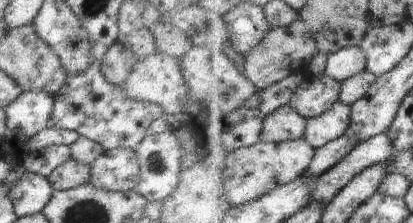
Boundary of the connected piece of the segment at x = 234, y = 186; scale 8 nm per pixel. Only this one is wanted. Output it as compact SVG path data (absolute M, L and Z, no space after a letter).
M308 139L282 142L282 144L269 143L264 140L251 147L242 147L227 155L223 165L225 167L226 190L228 200L232 206L246 204L271 193L298 180L312 166L317 148L312 146Z

